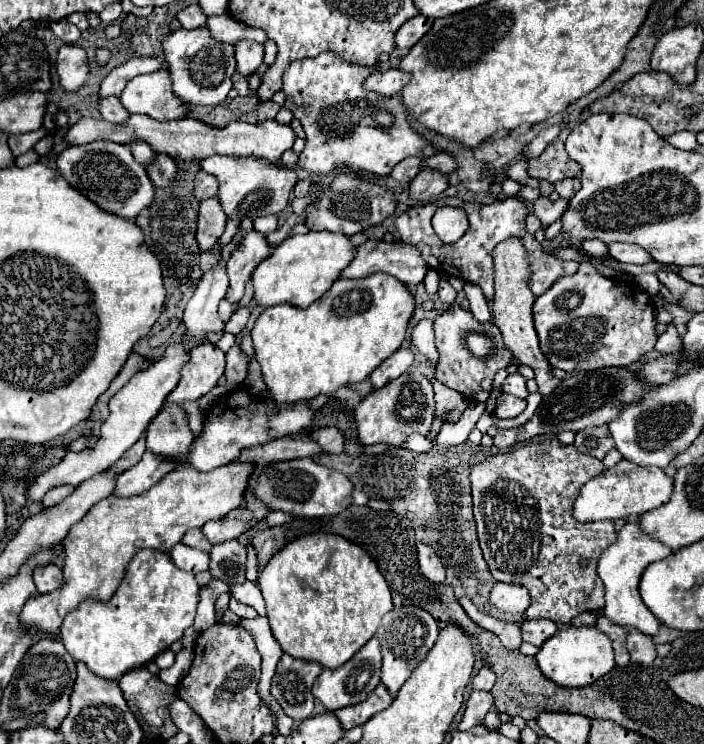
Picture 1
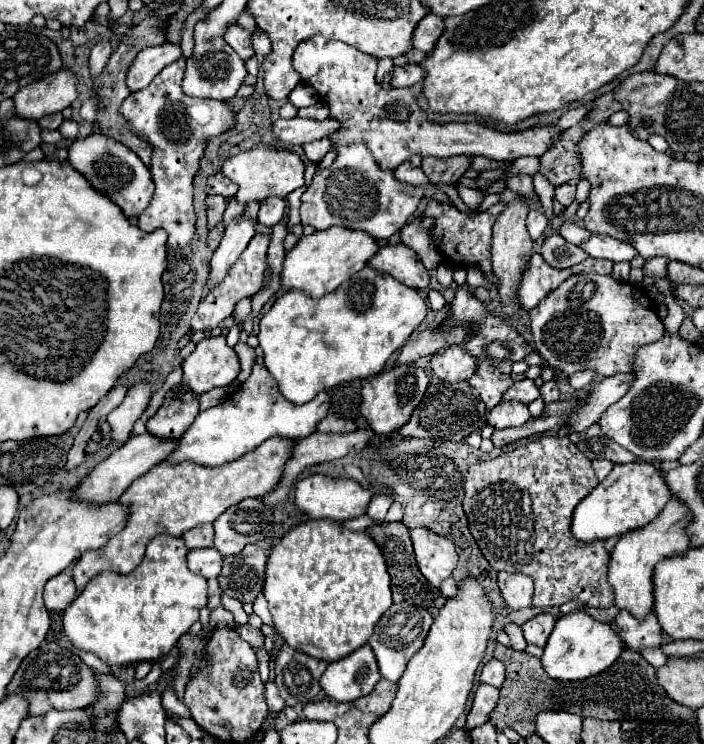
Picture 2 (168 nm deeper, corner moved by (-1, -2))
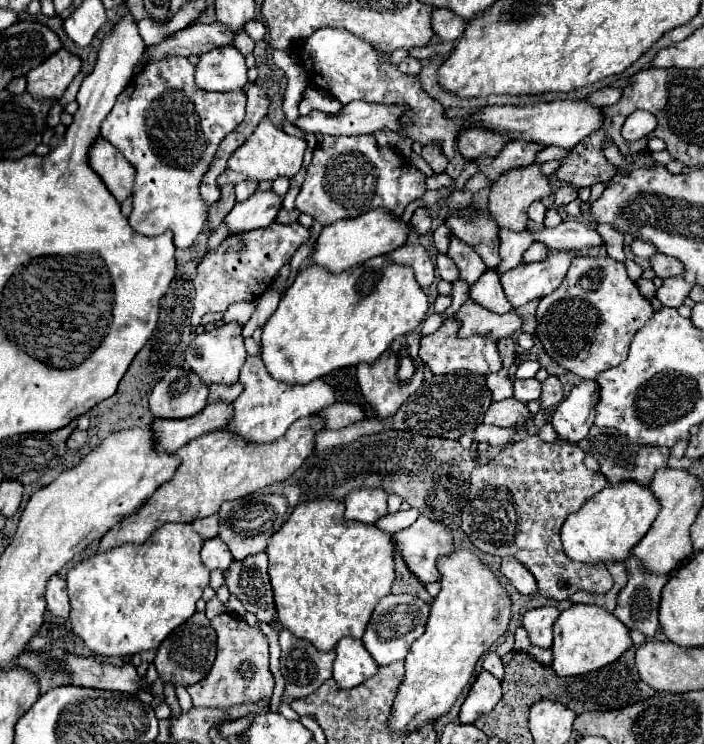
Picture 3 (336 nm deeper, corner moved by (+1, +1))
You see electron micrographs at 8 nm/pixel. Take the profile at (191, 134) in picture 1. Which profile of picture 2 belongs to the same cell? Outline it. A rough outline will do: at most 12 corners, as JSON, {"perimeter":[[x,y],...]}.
{"perimeter":[[293,117],[273,123],[283,143],[303,145],[339,129],[335,119]]}

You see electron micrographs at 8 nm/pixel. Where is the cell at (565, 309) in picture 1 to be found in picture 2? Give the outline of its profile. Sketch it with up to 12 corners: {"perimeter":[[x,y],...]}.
{"perimeter":[[571,275],[529,311],[561,373],[629,373],[663,337],[651,297]]}

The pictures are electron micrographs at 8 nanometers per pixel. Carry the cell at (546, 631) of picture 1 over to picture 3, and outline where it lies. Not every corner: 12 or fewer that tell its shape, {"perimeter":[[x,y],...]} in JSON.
{"perimeter":[[555,606],[535,608],[523,616],[531,644],[551,648]]}

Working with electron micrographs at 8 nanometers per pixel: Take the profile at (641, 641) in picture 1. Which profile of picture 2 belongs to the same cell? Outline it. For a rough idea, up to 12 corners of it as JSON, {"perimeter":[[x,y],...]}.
{"perimeter":[[621,609],[619,635],[633,651],[661,645],[653,609],[643,619]]}

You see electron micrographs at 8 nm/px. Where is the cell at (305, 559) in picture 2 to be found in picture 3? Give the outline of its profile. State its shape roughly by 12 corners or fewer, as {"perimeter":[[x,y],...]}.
{"perimeter":[[299,504],[269,538],[279,624],[323,652],[361,638],[391,536]]}

